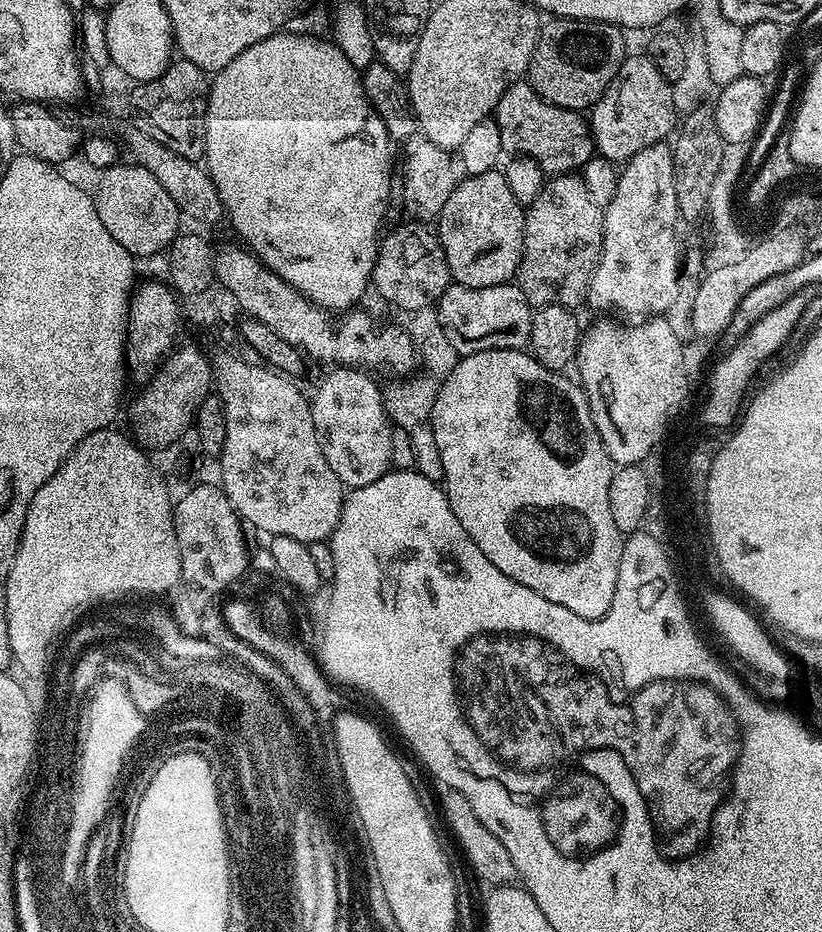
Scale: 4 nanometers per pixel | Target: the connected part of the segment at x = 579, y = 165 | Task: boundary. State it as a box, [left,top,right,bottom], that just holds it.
[494,82,594,176]

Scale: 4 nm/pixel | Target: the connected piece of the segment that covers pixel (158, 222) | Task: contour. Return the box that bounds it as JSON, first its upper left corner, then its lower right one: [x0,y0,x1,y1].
[94,162,182,258]

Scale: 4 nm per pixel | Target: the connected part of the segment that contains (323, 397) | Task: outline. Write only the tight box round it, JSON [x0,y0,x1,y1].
[311,366,393,489]

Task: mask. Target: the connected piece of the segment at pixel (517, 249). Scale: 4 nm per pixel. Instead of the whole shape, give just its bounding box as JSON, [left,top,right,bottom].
[438,171,525,288]

